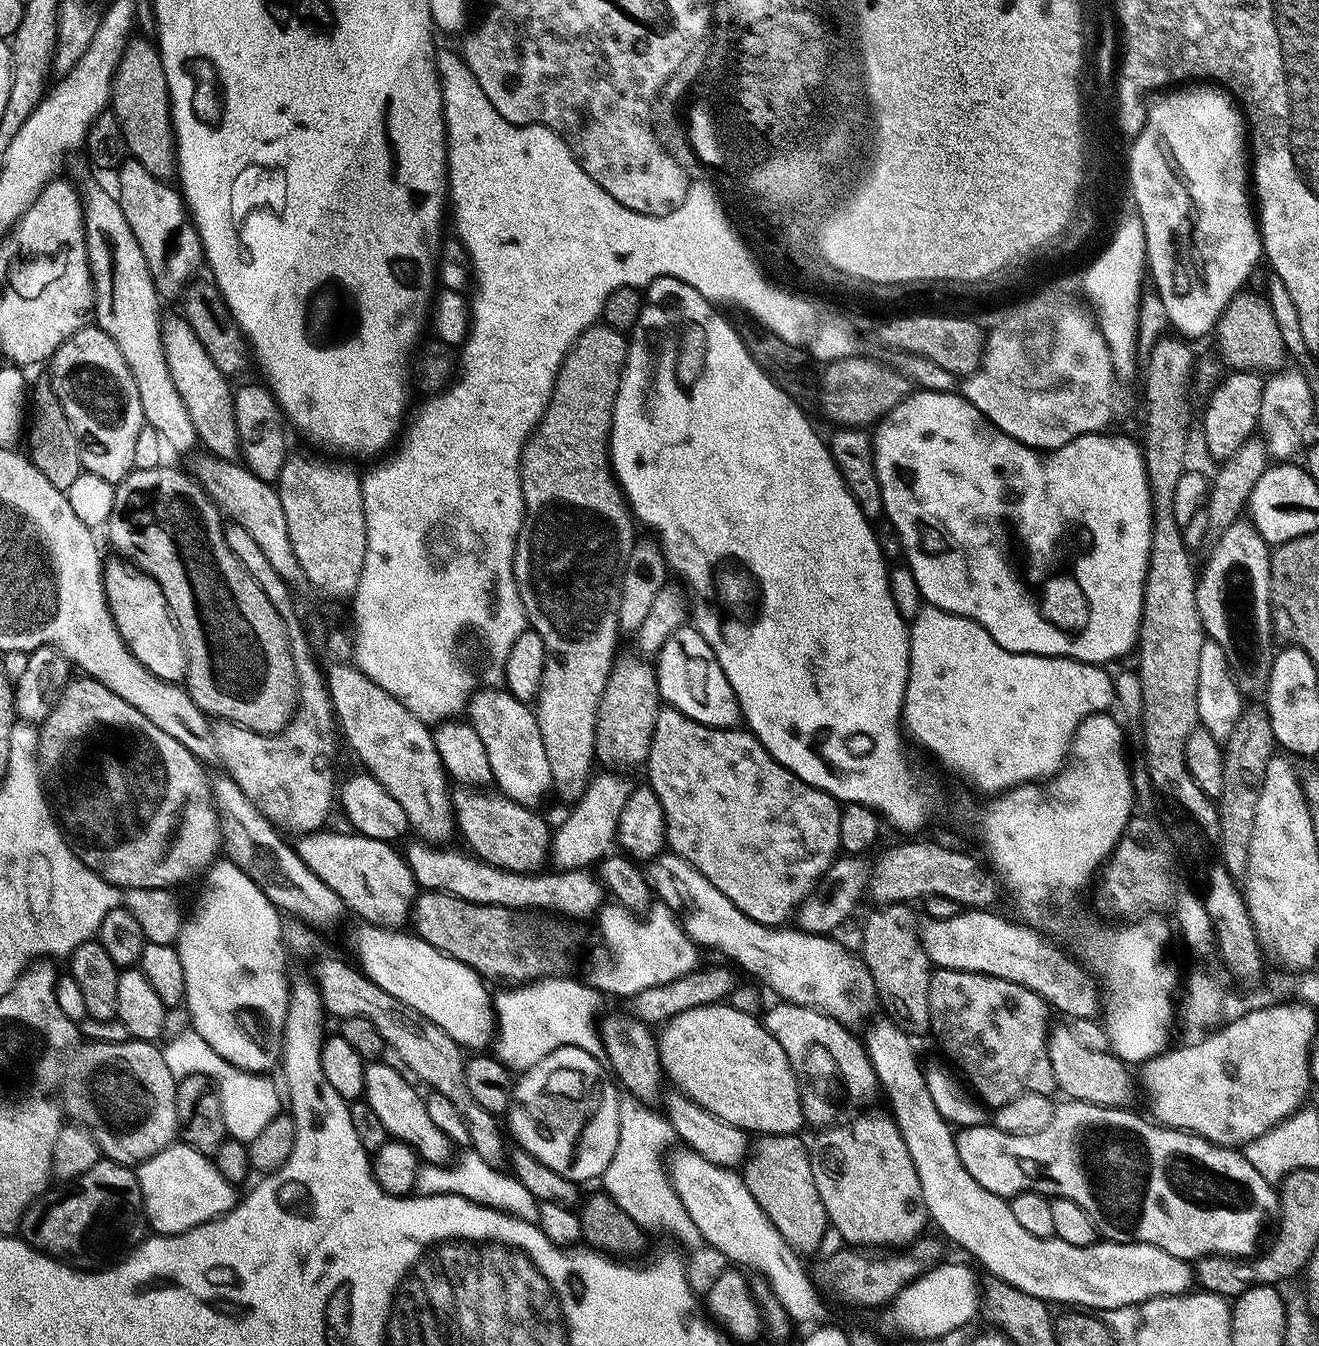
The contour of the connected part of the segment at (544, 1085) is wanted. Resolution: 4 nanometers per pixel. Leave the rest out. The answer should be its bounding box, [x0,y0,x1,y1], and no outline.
[506,1045,619,1182]

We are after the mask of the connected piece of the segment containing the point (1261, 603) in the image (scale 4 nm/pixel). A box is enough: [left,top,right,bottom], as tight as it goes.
[1196,518,1274,658]

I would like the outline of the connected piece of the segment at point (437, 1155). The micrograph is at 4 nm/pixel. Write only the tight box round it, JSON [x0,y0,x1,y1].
[364,1061,454,1165]

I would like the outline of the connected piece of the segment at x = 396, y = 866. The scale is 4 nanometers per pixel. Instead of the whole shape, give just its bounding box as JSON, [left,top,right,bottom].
[294,831,418,929]

